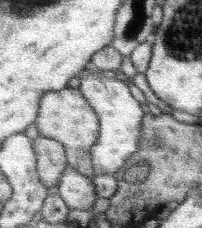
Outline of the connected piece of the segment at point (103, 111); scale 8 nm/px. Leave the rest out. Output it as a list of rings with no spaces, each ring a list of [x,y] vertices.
[[[89,65],[92,71],[91,74],[86,75],[85,72],[80,74],[80,86],[83,96],[95,112],[98,113],[100,123],[99,140],[94,148],[91,149],[93,171],[98,174],[112,174],[120,170],[122,166],[129,160],[135,153],[139,152],[139,141],[141,140],[142,116],[144,110],[140,108],[140,102],[134,100],[130,96],[128,86],[122,82],[120,78],[106,78],[100,74],[97,68]]]

